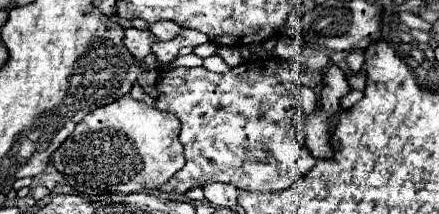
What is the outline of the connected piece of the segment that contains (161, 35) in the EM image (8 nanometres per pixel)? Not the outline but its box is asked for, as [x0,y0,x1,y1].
[149,20,179,40]

